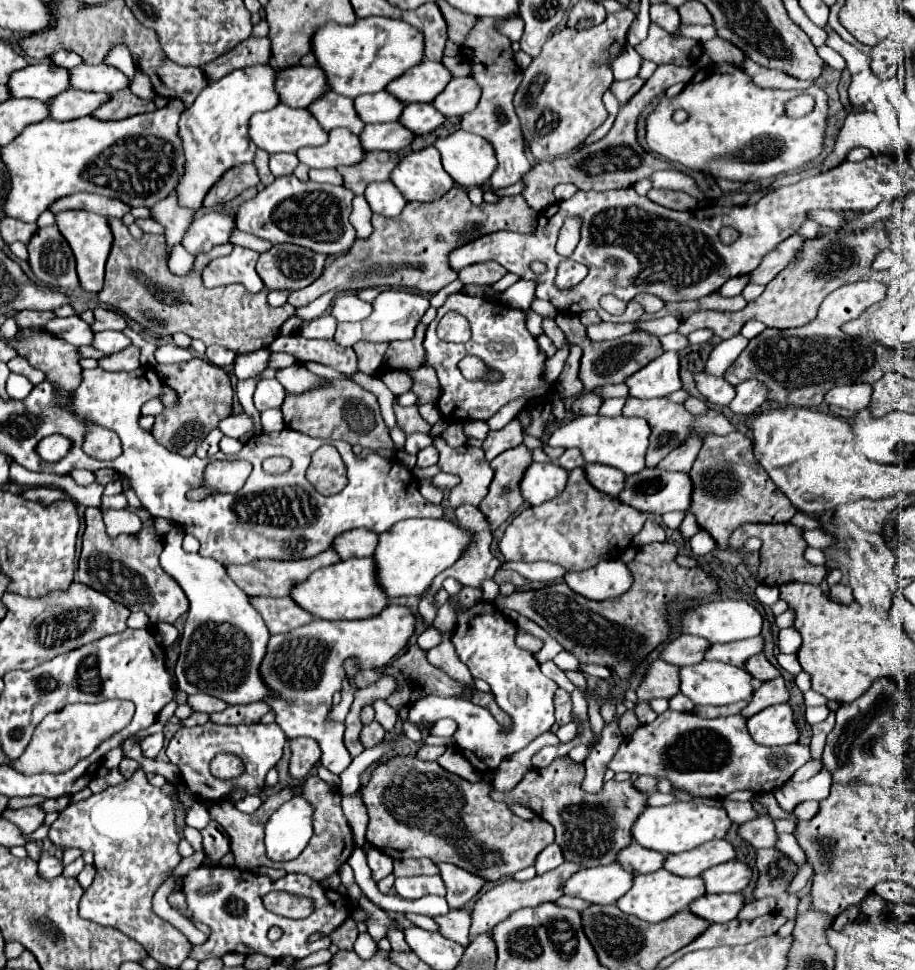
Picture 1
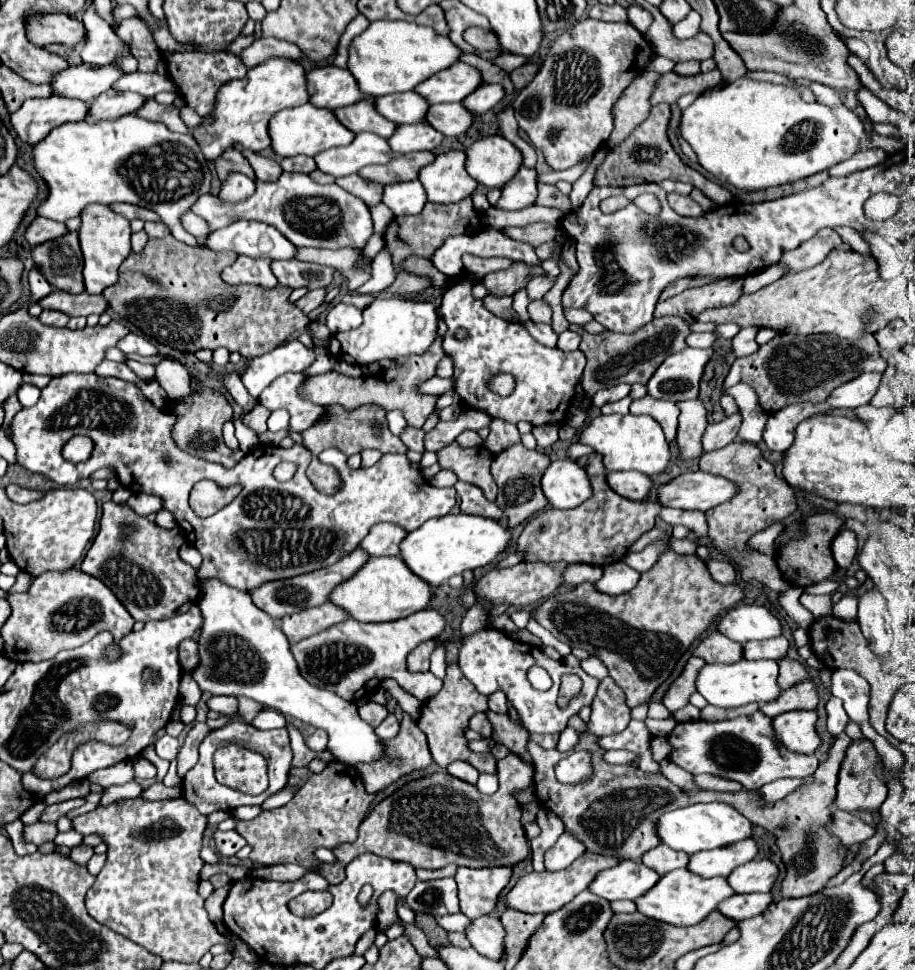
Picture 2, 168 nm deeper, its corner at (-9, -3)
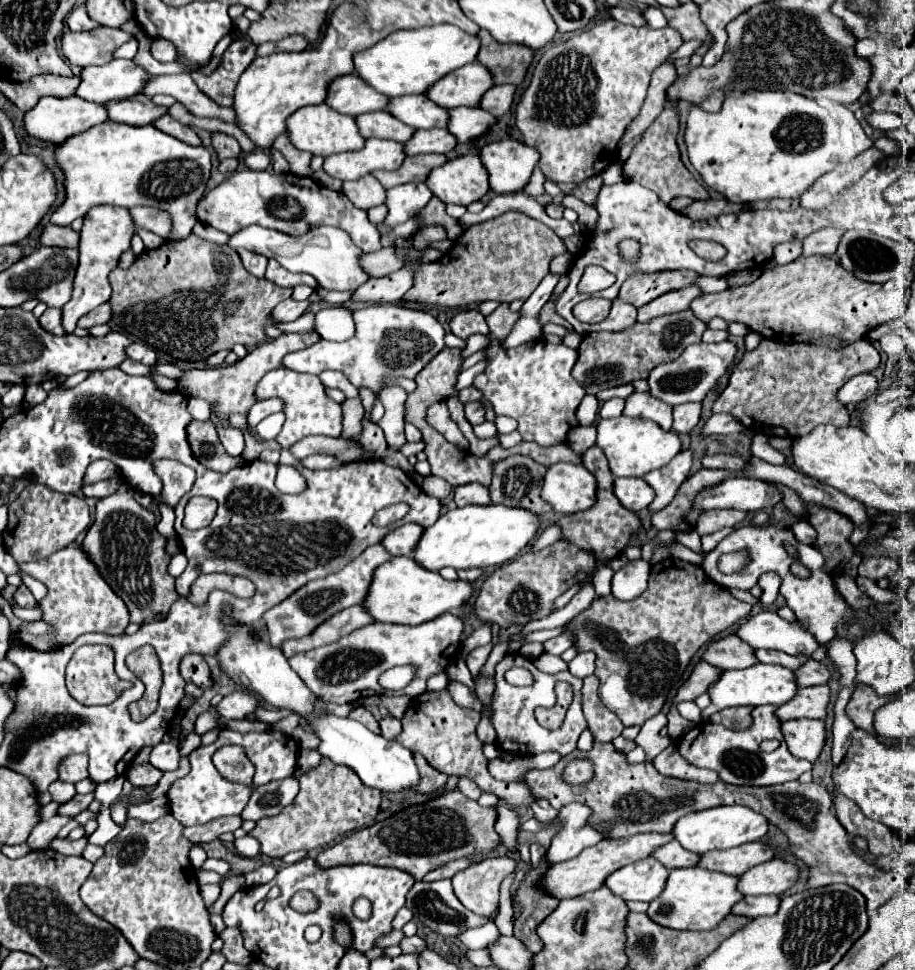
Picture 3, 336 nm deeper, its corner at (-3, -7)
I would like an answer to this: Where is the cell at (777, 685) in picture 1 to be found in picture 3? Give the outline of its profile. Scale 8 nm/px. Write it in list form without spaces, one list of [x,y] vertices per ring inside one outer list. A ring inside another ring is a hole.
[[[810,686],[798,690],[798,694],[776,710],[776,716],[786,722],[794,718],[826,718],[826,708],[830,702],[828,686]]]

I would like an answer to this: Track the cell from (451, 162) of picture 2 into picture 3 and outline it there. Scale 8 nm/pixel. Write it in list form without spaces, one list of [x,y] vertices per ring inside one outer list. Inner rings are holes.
[[[468,154],[448,160],[444,166],[434,168],[426,180],[434,196],[444,204],[468,206],[480,200],[488,190],[488,172],[480,156]]]

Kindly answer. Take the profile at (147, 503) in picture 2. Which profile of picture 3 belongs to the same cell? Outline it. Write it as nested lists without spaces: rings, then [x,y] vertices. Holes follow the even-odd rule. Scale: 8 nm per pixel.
[[[155,460],[154,471],[162,478],[162,498],[164,502],[168,502],[170,506],[176,506],[180,502],[180,498],[190,492],[192,484],[194,484],[194,470],[176,462],[176,460]]]

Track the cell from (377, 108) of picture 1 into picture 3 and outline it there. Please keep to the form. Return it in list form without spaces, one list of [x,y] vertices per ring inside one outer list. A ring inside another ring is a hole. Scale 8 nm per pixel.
[[[426,94],[392,98],[388,112],[412,128],[446,128],[448,110],[434,104]]]

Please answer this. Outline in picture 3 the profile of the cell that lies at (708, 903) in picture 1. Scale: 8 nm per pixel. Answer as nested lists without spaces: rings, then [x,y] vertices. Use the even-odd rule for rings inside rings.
[[[744,896],[732,908],[732,914],[746,916],[746,918],[758,918],[758,916],[770,916],[778,912],[778,908],[780,908],[780,896]]]

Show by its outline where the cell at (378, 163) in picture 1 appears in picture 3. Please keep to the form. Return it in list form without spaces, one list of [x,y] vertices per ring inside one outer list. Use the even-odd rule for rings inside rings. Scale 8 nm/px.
[[[418,154],[418,156],[408,156],[398,170],[392,170],[392,172],[376,170],[372,174],[380,180],[384,188],[394,188],[406,182],[426,182],[426,176],[430,174],[430,170],[442,166],[444,162],[448,162],[444,154]]]

